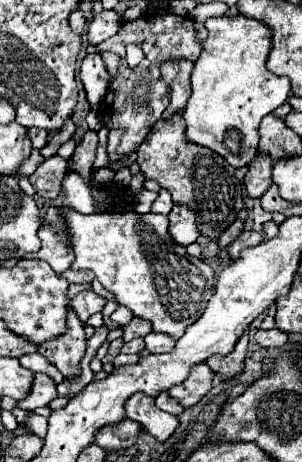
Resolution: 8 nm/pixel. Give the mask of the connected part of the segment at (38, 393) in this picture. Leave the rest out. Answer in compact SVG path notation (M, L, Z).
M34 373L34 383L32 383L28 397L20 399L16 405L20 409L32 411L38 407L46 407L54 397L56 397L56 387L54 387L52 379L48 379L48 375L44 375L44 373Z

